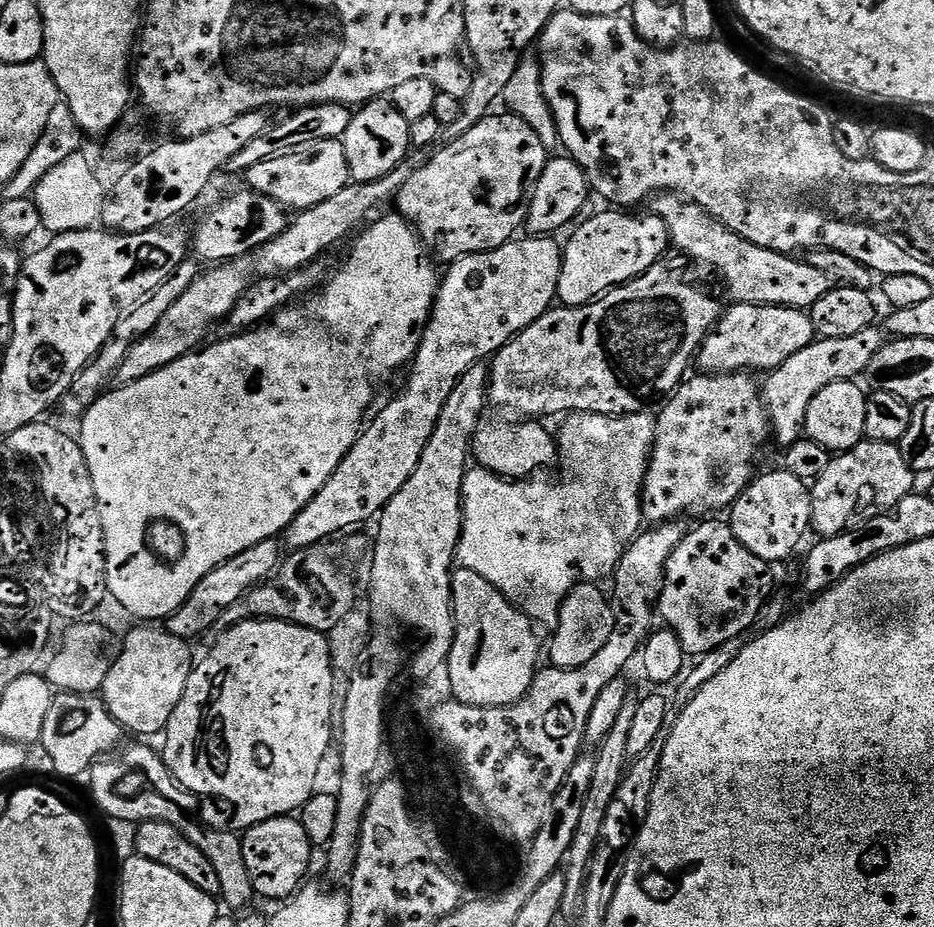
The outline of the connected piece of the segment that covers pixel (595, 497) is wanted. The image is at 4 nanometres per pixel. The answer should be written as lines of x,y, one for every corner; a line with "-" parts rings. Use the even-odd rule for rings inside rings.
647,411
636,412
632,416
595,416
589,412
578,412
567,417
568,420
560,428
560,436
558,432
558,456
564,460
564,468
568,472
572,472
569,476
564,476
561,480
540,480
544,478
525,478
523,480
514,480
503,476
496,476
492,472
488,472
485,468
472,466
465,471
464,485
462,486
462,494
464,495
464,525
462,526
462,534
460,535
460,545
456,548
456,558
459,567
466,570
474,570
474,574
482,574
482,578
486,578
486,582
490,582
511,604
525,612
532,620
532,623
541,629
555,630
558,626
558,618
560,617
560,604
565,598
571,594
574,589
582,584
589,582
600,582
604,575
615,573
616,563
620,561
622,551
622,543
620,544
620,536
616,533
616,528
612,525
610,517
604,513
604,507
608,504
608,483
616,476
616,508
620,512
624,512
624,532
628,538
635,537
642,528
642,513
640,510
640,494
644,490
644,475
648,469
648,457
652,451
652,443
654,442
654,434
656,433
656,421

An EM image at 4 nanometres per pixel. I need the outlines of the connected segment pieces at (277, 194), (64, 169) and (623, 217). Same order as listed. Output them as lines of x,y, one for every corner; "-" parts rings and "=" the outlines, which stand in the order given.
340,140
306,142
306,146
298,146
292,152
283,152
266,162
258,162
258,166
250,166
246,180
251,191
278,202
286,210
293,208
293,213
299,214
318,206
318,202
326,202
326,198
334,198
334,194
350,182
346,150
=
78,151
45,175
32,195
38,206
41,227
51,235
83,232
93,229
99,222
107,190
99,183
92,162
85,151
=
600,210
594,218
577,223
571,229
568,245
563,245
556,300
565,308
580,308
603,296
608,289
638,279
661,263
665,259
664,251
670,248
668,227
662,217
655,214
628,216
632,214
624,210
608,211
612,212

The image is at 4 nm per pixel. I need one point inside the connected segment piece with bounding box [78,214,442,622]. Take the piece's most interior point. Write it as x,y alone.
222,449

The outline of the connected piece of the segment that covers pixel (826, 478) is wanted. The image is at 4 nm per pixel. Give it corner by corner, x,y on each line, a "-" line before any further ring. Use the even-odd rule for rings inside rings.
865,439
854,445
849,452
833,455
826,471
811,485
811,531
823,538
862,526
862,522
886,514
891,508
898,506
902,498
911,496
917,487
916,480
917,473
906,466
906,458
902,458
899,444

